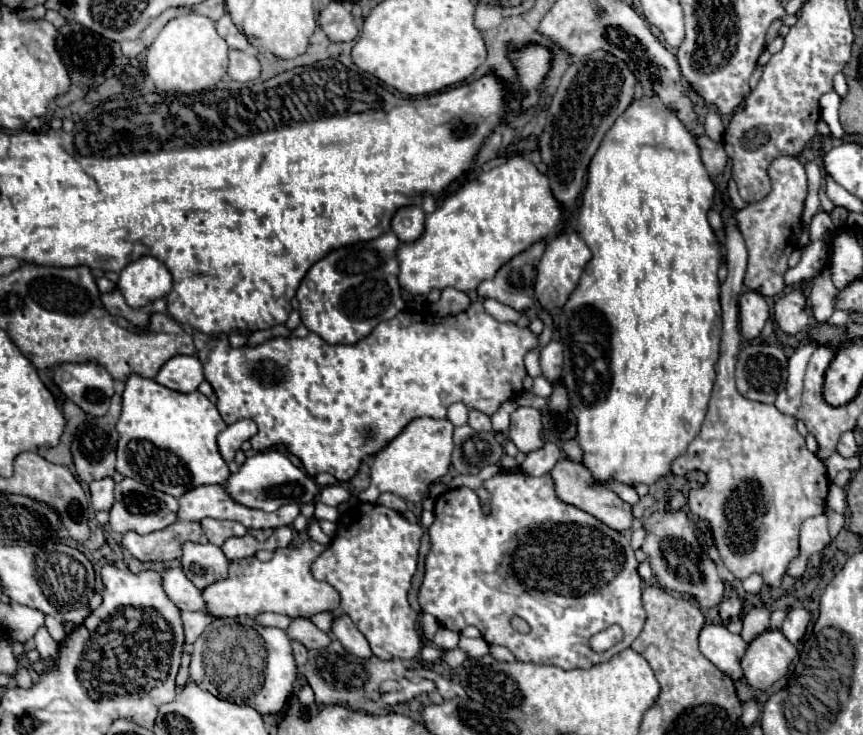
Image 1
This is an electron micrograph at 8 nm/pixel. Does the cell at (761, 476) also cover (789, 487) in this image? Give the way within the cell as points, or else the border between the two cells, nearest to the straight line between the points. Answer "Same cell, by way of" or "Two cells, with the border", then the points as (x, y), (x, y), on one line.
Same cell, by way of (775, 482)

